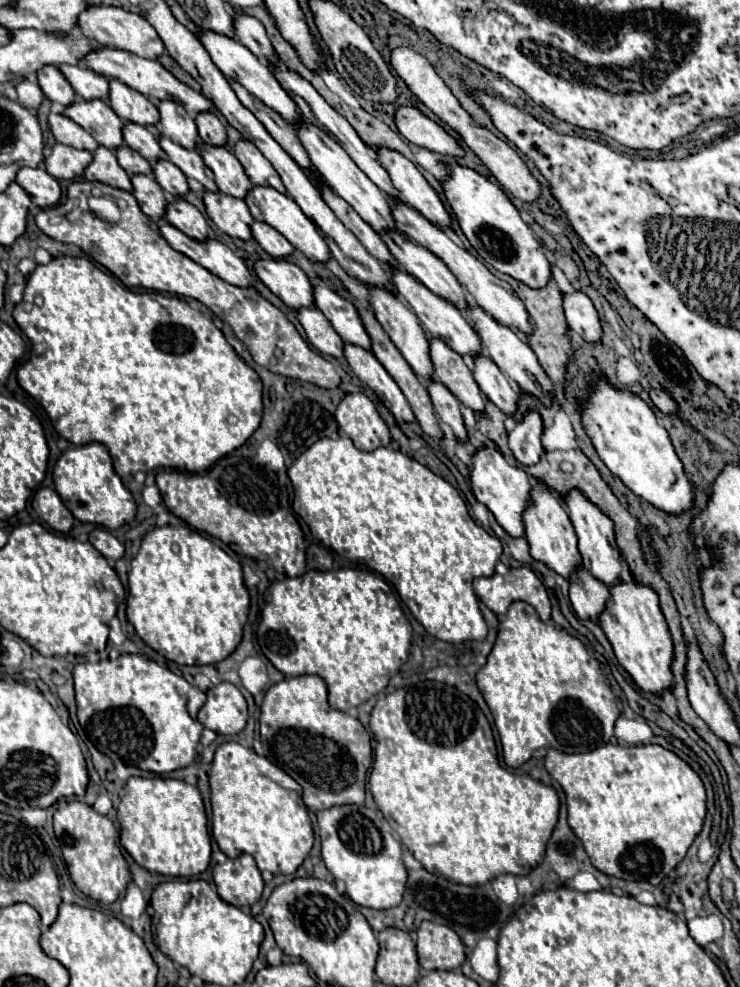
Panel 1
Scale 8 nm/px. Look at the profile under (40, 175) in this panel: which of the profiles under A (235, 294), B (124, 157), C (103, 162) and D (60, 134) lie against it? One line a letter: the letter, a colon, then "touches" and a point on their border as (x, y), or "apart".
A: touches (49, 206)
B: apart
C: apart
D: apart

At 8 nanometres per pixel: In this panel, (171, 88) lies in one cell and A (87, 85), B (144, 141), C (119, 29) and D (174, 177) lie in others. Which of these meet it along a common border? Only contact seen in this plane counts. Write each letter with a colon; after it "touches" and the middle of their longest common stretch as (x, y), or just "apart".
A: touches (94, 71)
B: apart
C: touches (127, 51)
D: apart

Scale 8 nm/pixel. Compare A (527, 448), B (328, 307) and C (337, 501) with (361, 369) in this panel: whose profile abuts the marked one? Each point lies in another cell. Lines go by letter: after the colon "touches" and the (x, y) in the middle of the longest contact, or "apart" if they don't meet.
A: apart
B: touches (359, 346)
C: apart

